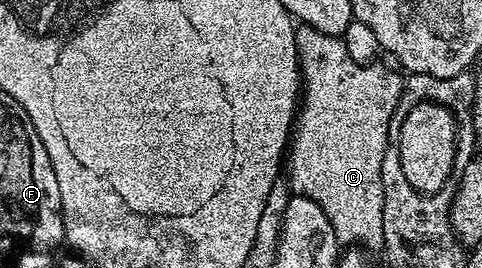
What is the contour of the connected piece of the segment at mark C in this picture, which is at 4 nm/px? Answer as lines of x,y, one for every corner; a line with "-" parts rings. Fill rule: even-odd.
308,25
297,27
302,99
286,149
286,179
295,195
308,196
326,210
341,245
379,249
384,242
382,158
405,77
380,64
359,64
345,42

